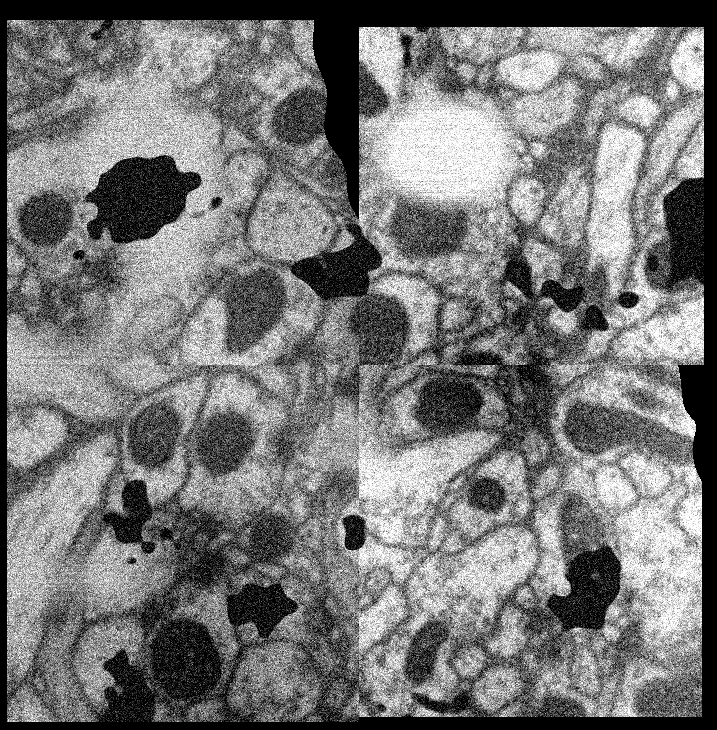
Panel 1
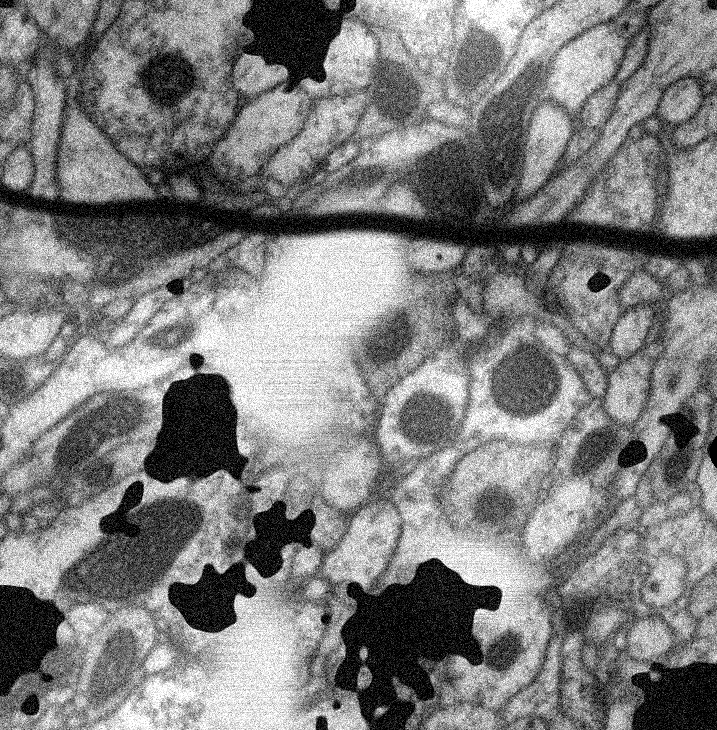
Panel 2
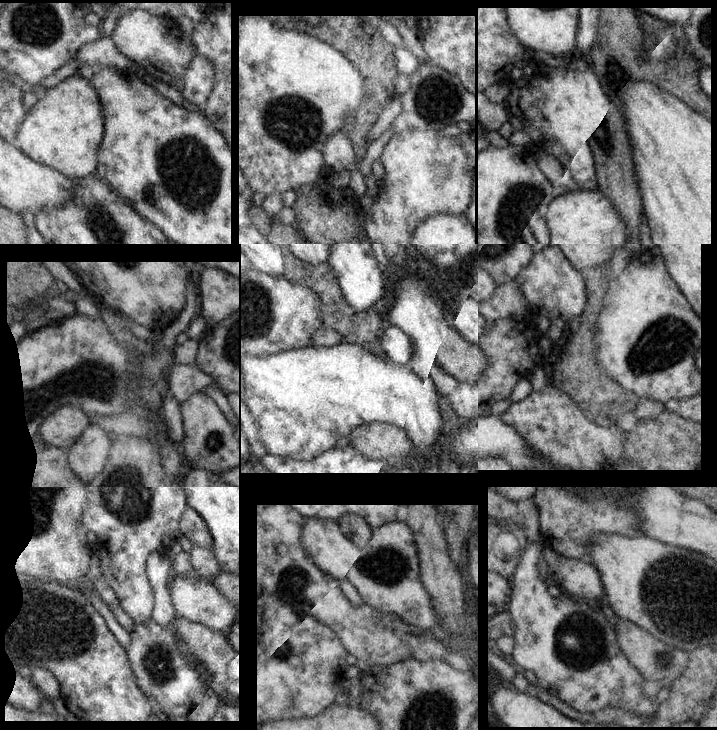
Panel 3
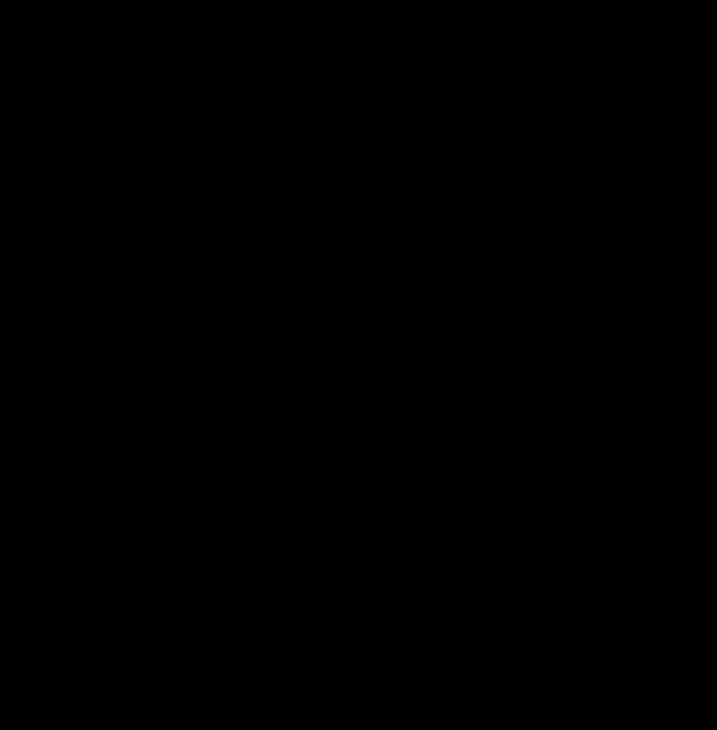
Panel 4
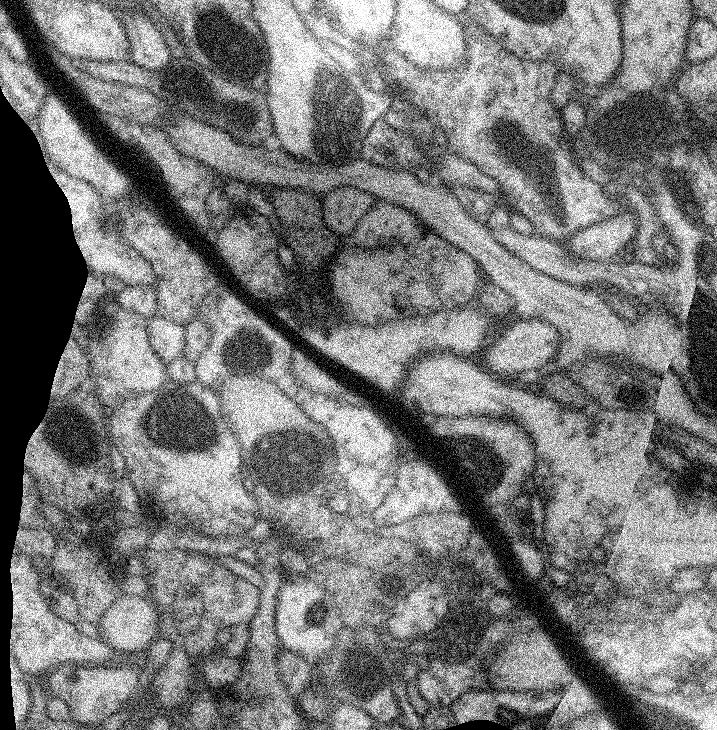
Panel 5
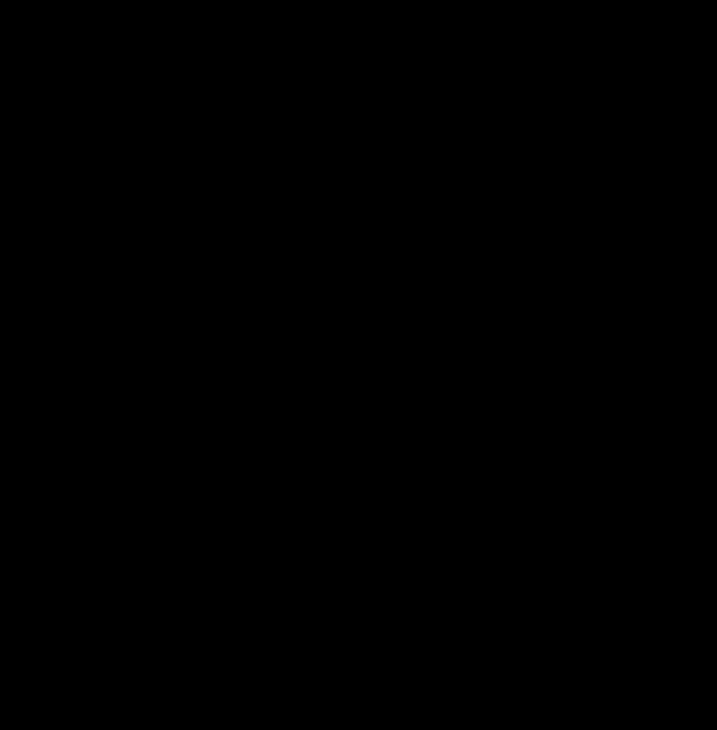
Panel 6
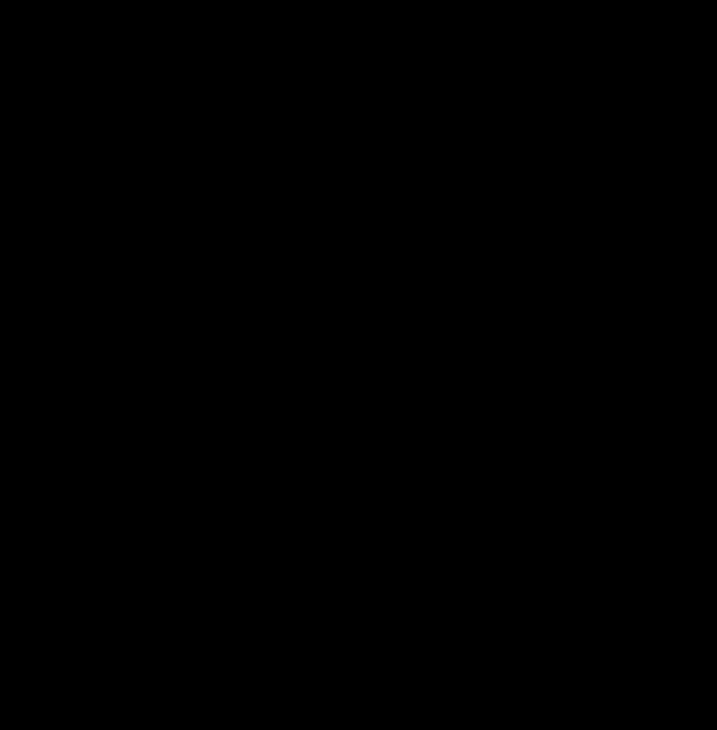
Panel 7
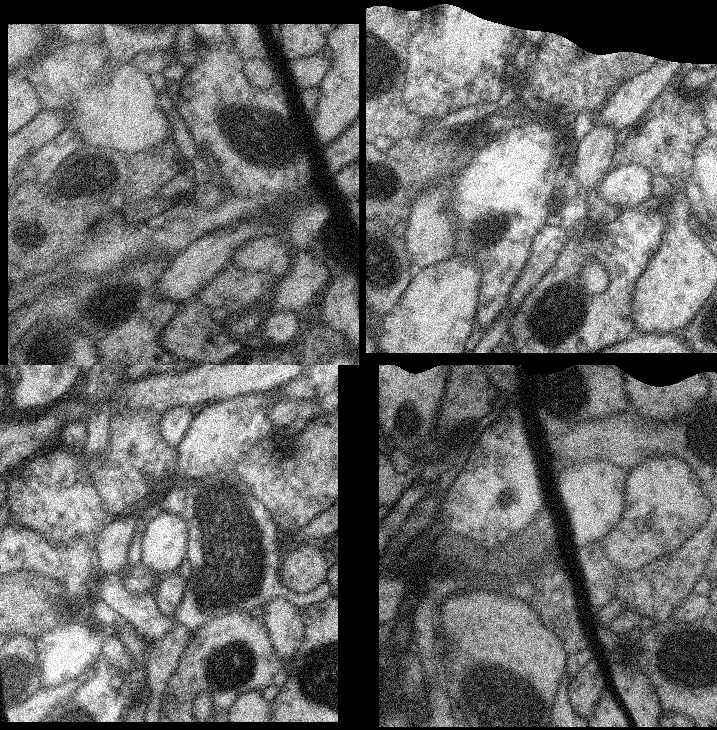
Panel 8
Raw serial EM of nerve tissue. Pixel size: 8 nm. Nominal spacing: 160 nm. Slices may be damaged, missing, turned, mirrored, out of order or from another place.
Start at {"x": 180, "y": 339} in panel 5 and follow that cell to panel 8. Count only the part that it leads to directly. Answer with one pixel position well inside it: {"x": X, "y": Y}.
{"x": 224, "y": 434}

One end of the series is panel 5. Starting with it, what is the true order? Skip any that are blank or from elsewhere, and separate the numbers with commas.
5, 2, 8, 3, 1

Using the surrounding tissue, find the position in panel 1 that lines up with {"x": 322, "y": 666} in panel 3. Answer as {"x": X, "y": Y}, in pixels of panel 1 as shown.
{"x": 384, "y": 689}

